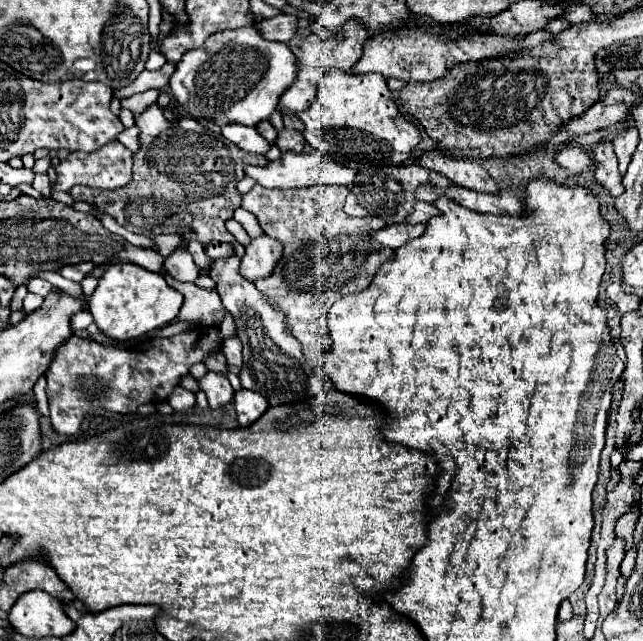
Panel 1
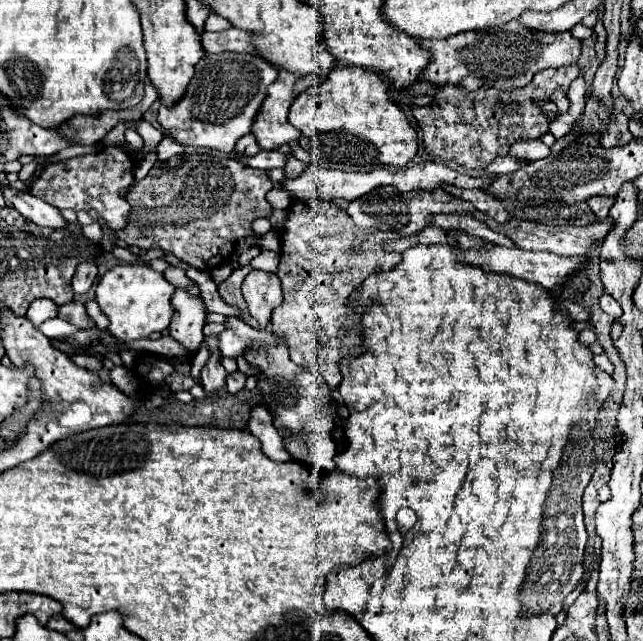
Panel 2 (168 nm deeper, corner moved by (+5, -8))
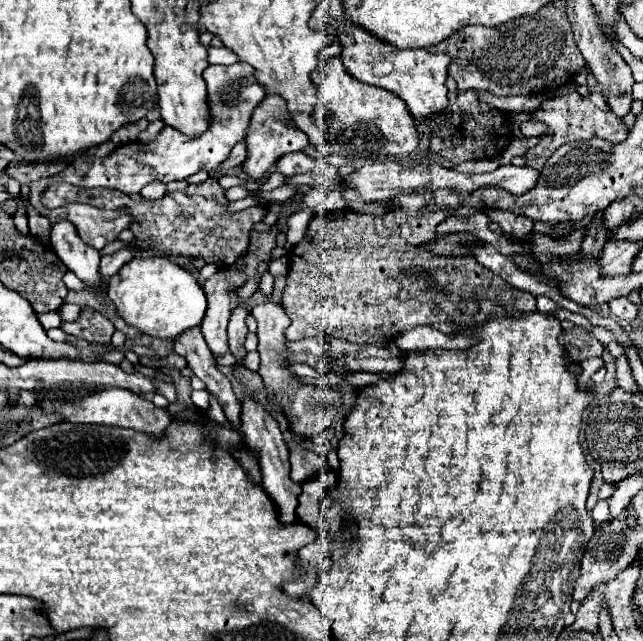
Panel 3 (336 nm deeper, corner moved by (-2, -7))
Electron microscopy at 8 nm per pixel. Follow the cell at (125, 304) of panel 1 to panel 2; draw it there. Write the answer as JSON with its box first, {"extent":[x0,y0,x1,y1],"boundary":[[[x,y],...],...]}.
{"extent":[95,265,175,341],"boundary":[[[115,265],[109,269],[97,289],[95,289],[95,301],[99,303],[101,311],[109,317],[109,333],[121,341],[133,341],[133,339],[145,339],[151,333],[161,333],[169,327],[171,317],[175,313],[171,305],[171,295],[175,293],[175,287],[165,279],[163,273],[155,271],[149,265]]]}

